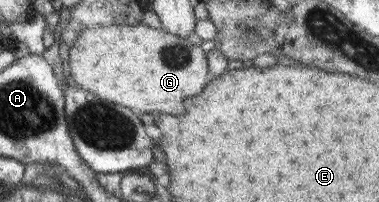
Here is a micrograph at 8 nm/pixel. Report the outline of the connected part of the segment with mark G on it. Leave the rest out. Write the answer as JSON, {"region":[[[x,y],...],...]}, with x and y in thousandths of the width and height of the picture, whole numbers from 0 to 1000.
{"region":[[[290,124],[230,139],[182,248],[182,332],[201,421],[361,564],[485,564],[485,485],[522,475],[570,381],[554,366],[544,257],[530,228],[509,228],[496,188],[377,124]]]}

